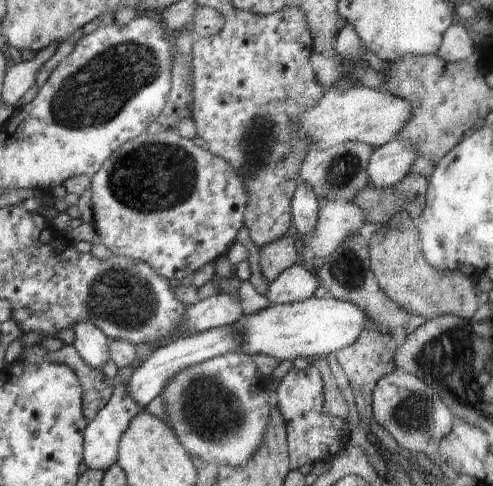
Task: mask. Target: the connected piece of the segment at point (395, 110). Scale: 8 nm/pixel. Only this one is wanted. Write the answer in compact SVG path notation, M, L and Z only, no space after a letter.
M354 85L326 91L319 104L303 118L299 128L309 135L312 144L319 143L324 149L352 141L378 148L398 138L410 118L411 104L406 99L388 91Z

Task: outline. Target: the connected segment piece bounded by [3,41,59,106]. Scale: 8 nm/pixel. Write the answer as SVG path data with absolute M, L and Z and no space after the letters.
M51 42L46 49L38 51L29 61L12 63L4 81L3 99L5 103L14 106L29 88L35 86L36 74L46 60L50 60L59 42Z

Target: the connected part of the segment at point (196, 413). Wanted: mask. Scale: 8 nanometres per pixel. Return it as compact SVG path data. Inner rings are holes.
M240 350L190 365L166 386L161 397L167 422L184 448L190 455L198 456L202 462L216 463L218 466L243 467L255 457L266 437L271 408L276 406L275 391L269 387L268 378L255 366L251 355Z

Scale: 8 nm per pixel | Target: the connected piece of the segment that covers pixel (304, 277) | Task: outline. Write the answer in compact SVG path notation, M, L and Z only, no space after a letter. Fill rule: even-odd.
M296 263L284 270L283 274L268 283L265 297L270 305L302 302L314 297L320 282L306 268Z

